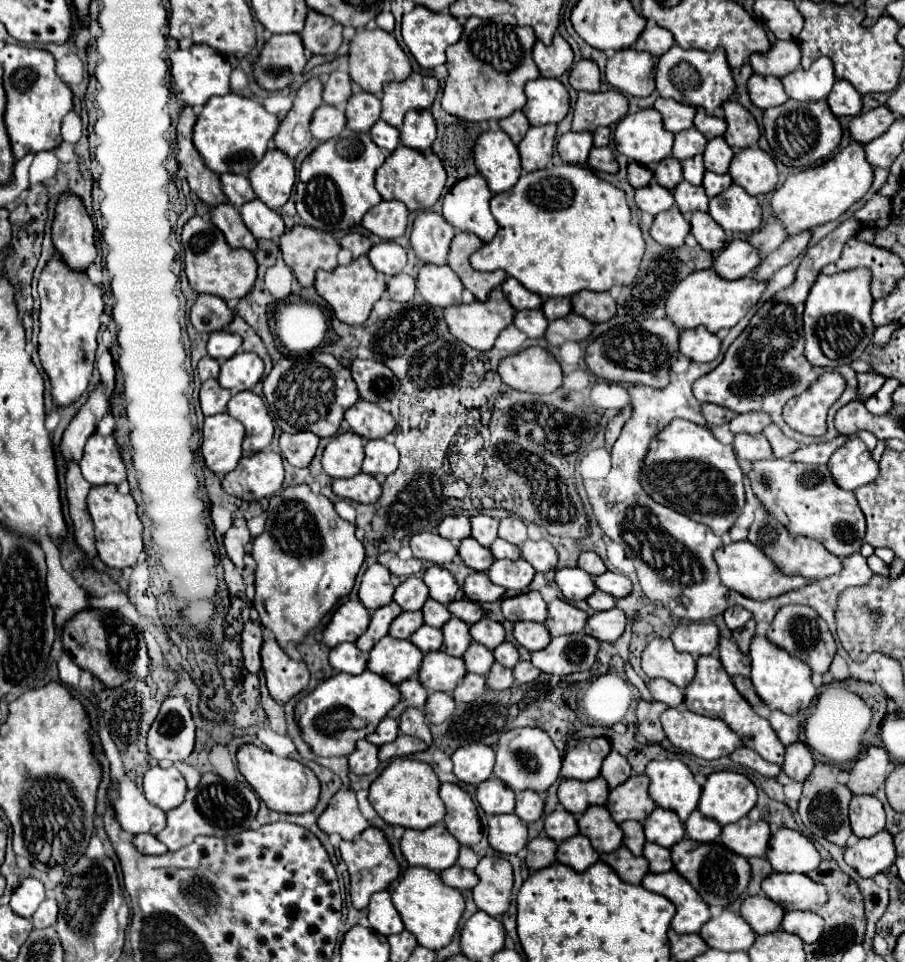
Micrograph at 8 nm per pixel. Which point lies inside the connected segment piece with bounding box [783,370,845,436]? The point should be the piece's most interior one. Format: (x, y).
(806, 413)

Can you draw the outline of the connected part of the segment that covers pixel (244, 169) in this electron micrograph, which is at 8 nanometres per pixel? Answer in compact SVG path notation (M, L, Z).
M239 94L213 96L197 116L197 124L193 128L193 144L203 156L205 164L217 172L233 172L247 174L267 152L271 138L279 128L279 118L269 114L259 102L249 100Z

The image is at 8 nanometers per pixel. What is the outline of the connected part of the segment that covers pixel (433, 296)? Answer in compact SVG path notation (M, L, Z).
M425 264L417 276L417 290L429 304L445 308L461 304L463 284L447 264Z

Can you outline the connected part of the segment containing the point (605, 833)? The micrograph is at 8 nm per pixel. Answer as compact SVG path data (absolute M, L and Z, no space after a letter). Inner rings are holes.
M589 806L577 820L577 826L579 834L587 836L599 854L613 852L615 848L621 846L623 832L613 822L605 806Z

